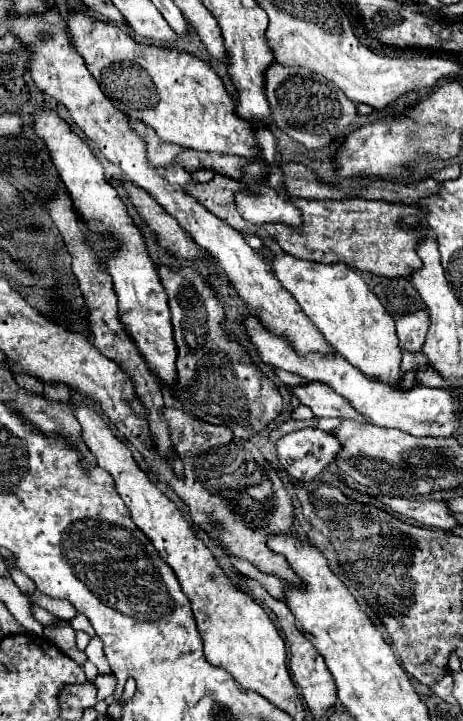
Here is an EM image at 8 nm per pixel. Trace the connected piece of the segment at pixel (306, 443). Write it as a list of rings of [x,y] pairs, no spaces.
[[[318,428],[290,432],[276,442],[276,456],[284,470],[304,484],[316,480],[320,470],[332,462],[338,452],[340,442],[336,442],[330,432]]]

